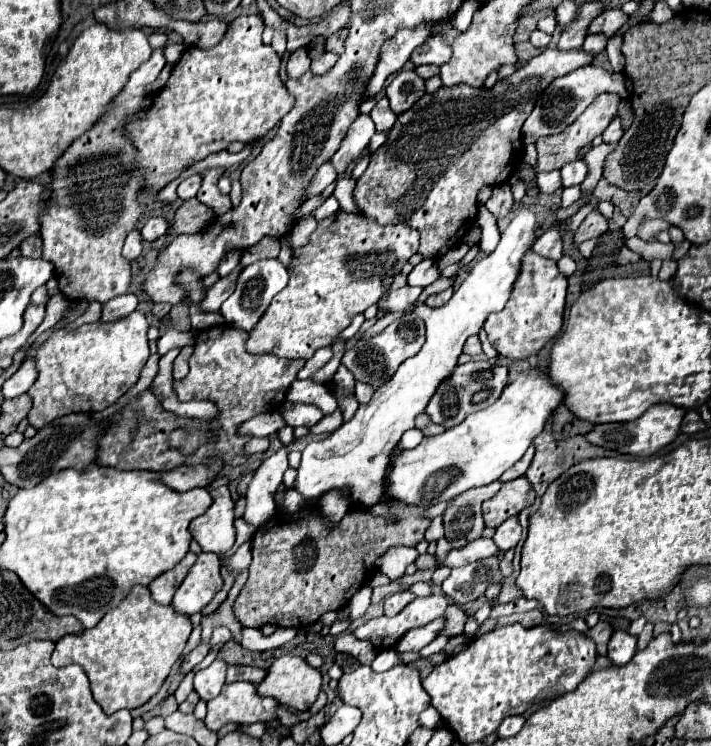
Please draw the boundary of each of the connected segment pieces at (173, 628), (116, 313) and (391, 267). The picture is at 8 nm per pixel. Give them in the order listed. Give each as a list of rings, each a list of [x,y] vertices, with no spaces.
[[[133,586],[127,598],[109,610],[95,628],[63,636],[51,656],[51,664],[57,668],[69,664],[83,666],[95,702],[111,716],[121,708],[139,708],[159,692],[173,664],[179,660],[191,630],[189,616],[175,614],[173,606],[157,604],[147,586]]]
[[[135,294],[117,296],[117,298],[113,298],[113,300],[103,304],[101,320],[103,322],[115,322],[117,318],[123,318],[123,316],[131,314],[135,308],[137,308],[137,296]]]
[[[339,210],[335,216],[317,224],[307,246],[293,252],[289,264],[291,280],[287,288],[275,296],[255,330],[249,332],[247,350],[251,354],[303,358],[307,362],[297,378],[313,376],[333,356],[333,350],[325,346],[335,342],[355,314],[361,314],[379,302],[389,290],[393,276],[401,272],[413,254],[417,254],[417,248],[419,232],[409,226],[381,226],[373,218]]]

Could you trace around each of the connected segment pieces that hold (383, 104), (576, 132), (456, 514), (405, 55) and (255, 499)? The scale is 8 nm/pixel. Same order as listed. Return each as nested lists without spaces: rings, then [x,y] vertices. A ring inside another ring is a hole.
[[[381,98],[375,104],[375,108],[371,110],[371,118],[377,126],[377,132],[389,132],[391,126],[395,124],[395,120],[397,120],[397,114],[393,114],[393,110],[389,108],[389,100]]]
[[[601,94],[601,96],[597,96],[597,100],[567,130],[563,130],[561,134],[555,134],[555,136],[539,138],[537,140],[537,166],[539,166],[539,172],[561,170],[561,166],[565,166],[567,162],[577,160],[581,148],[591,144],[595,136],[603,134],[603,130],[611,122],[611,118],[617,114],[619,102],[621,102],[621,98],[617,94]]]
[[[493,482],[475,490],[467,490],[465,494],[453,498],[447,504],[447,510],[443,514],[445,522],[445,538],[451,542],[453,548],[465,546],[469,540],[475,540],[481,536],[485,524],[483,524],[483,512],[481,504],[491,498],[501,488],[501,482]]]
[[[419,26],[419,30],[399,30],[395,38],[387,40],[379,50],[379,62],[375,66],[375,72],[371,74],[369,82],[363,90],[363,100],[373,98],[385,84],[385,80],[391,74],[397,74],[403,64],[409,60],[411,52],[421,46],[433,32],[435,26]]]
[[[281,448],[273,456],[265,458],[261,462],[261,466],[255,470],[253,479],[248,486],[243,519],[247,523],[253,524],[255,528],[261,528],[265,522],[269,522],[275,512],[273,496],[277,492],[277,486],[283,480],[285,470],[289,468],[287,454],[289,454],[289,450]]]

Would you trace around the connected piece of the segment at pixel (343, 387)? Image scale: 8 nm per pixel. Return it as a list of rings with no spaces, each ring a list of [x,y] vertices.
[[[341,364],[333,376],[333,380],[328,385],[328,388],[337,396],[339,408],[343,412],[343,420],[349,422],[357,410],[357,400],[355,400],[355,378],[351,376],[351,372]]]

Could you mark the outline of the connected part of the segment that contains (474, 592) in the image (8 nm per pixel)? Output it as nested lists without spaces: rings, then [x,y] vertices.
[[[483,558],[479,562],[453,568],[449,578],[441,584],[445,596],[455,604],[467,604],[485,594],[489,584],[501,584],[503,576],[499,570],[499,558]]]

